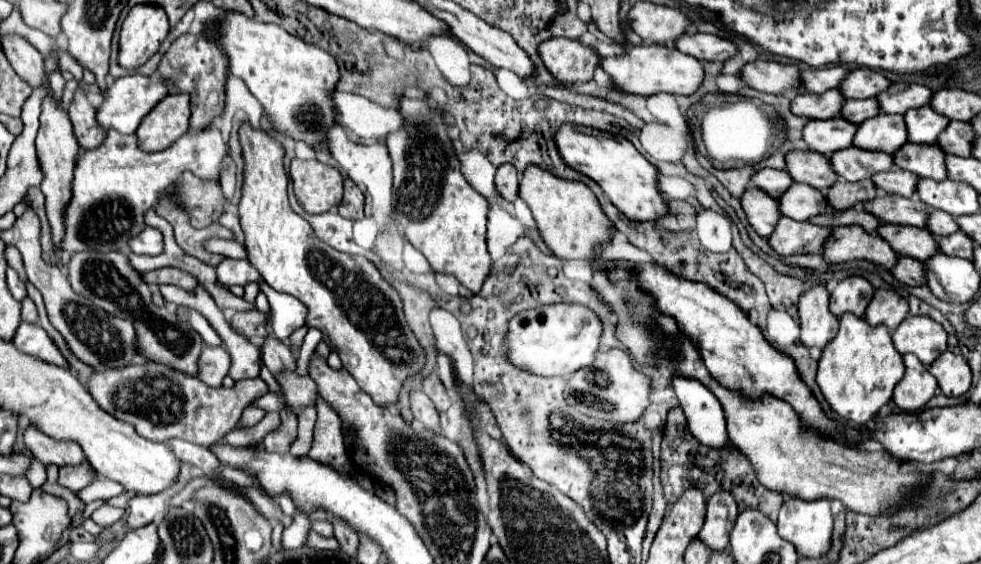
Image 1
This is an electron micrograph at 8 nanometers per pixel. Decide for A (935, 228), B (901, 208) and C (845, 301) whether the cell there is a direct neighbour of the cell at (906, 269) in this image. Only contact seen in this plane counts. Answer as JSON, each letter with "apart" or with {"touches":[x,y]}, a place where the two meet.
{"A":"apart","B":"apart","C":"apart"}

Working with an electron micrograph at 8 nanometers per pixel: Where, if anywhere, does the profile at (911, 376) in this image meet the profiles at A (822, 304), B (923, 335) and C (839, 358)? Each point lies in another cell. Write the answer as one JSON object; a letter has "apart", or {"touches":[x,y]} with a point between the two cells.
{"A":"apart","B":{"touches":[916,357]},"C":{"touches":[901,379]}}

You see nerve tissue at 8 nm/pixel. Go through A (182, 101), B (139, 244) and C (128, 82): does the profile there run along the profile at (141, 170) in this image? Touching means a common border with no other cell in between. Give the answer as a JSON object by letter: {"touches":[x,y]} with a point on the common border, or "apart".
{"A":{"touches":[161,149]},"B":{"touches":[132,236]},"C":{"touches":[120,132]}}

